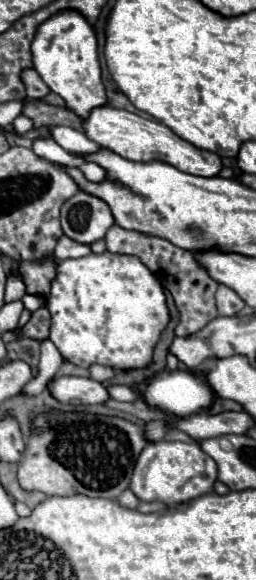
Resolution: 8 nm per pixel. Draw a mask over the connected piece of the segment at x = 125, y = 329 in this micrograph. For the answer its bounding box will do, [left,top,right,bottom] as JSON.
[48,252,170,370]

